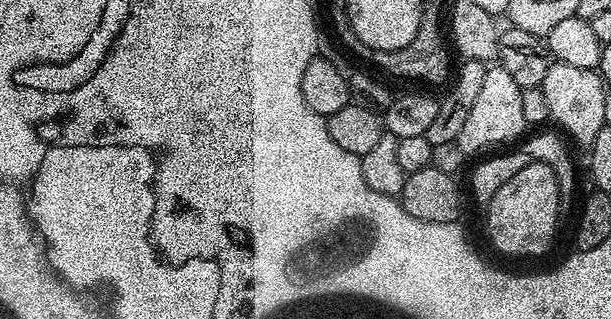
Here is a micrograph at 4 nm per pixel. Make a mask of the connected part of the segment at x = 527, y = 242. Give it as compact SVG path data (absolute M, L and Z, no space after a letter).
M533 162L525 166L516 177L507 182L492 197L490 203L485 204L486 235L490 243L502 255L542 255L550 247L554 234L558 231L560 214L560 193L558 192L558 177L556 171L548 164Z

